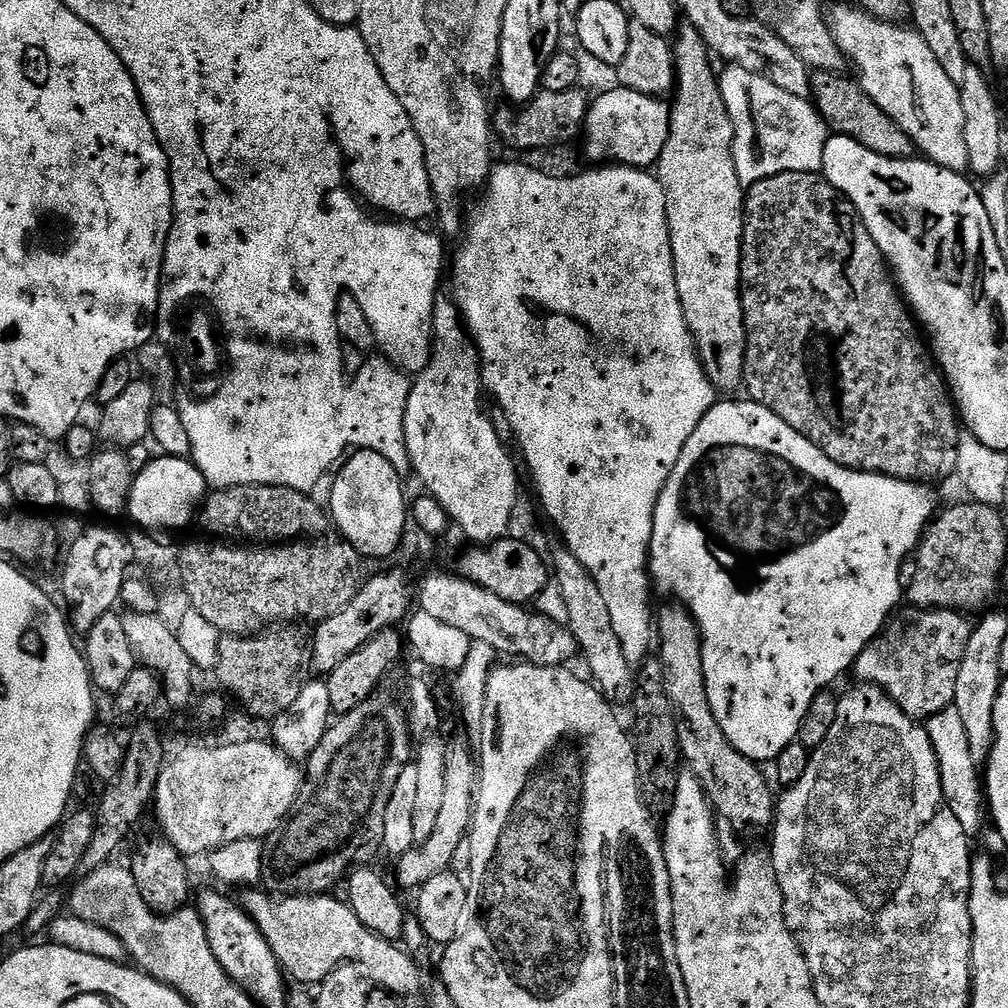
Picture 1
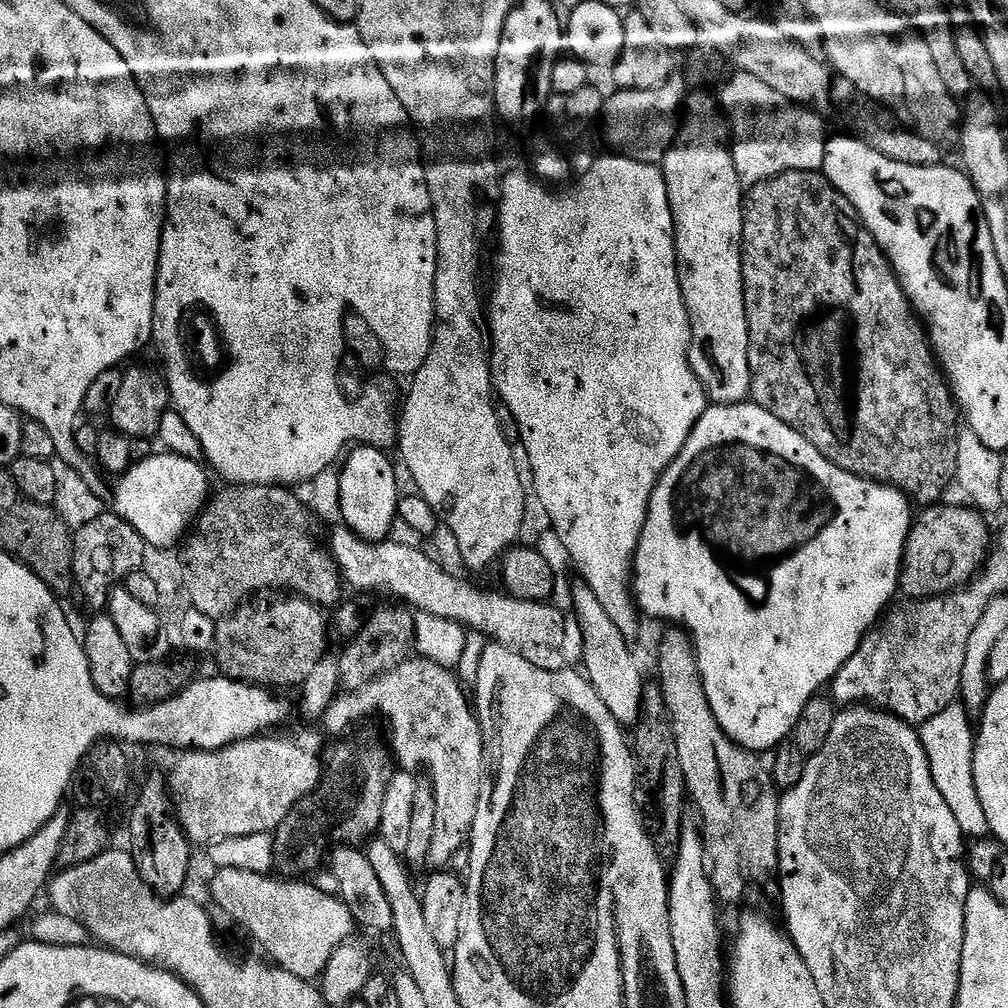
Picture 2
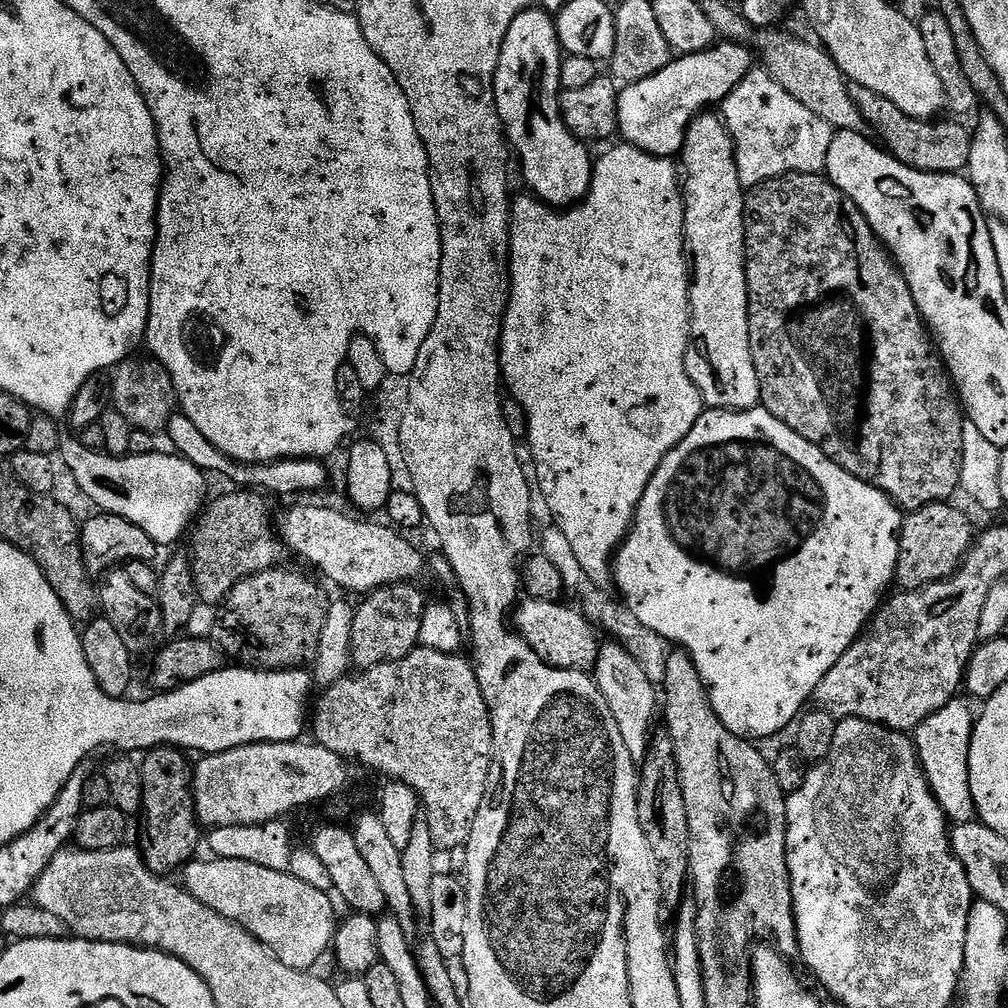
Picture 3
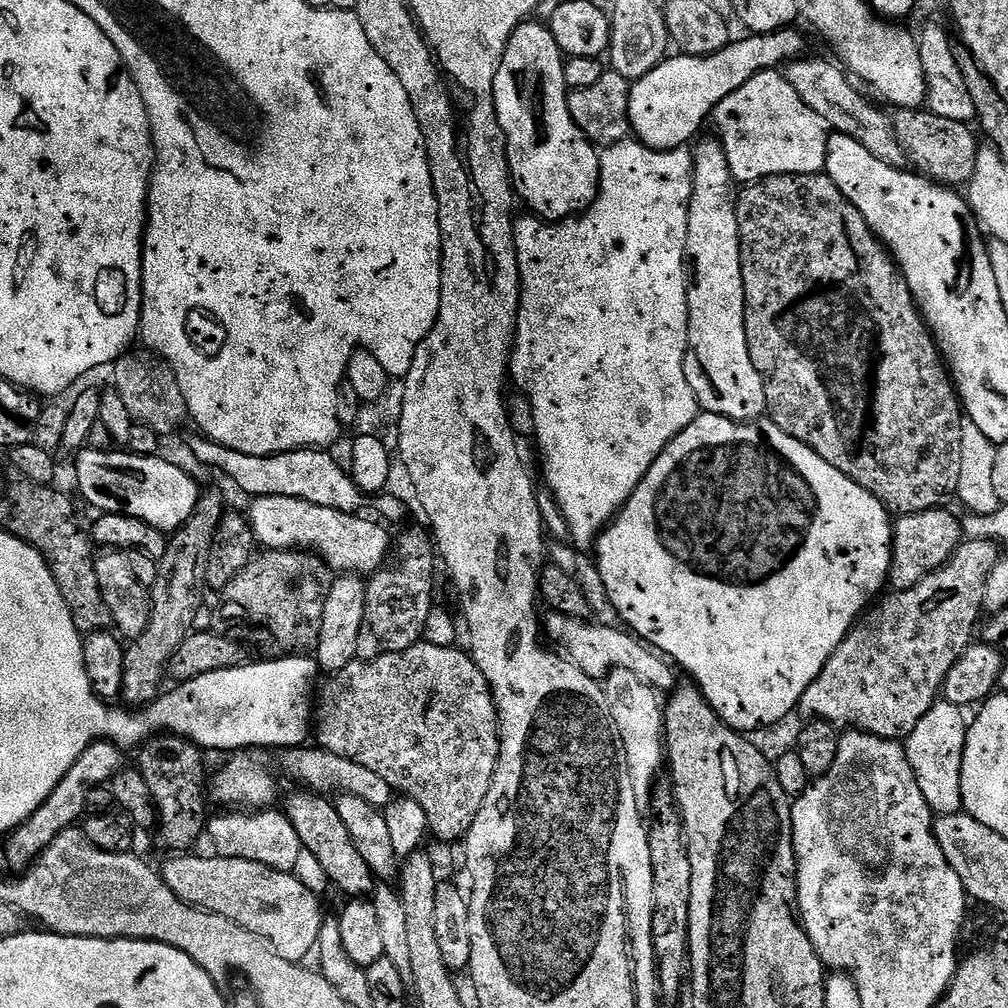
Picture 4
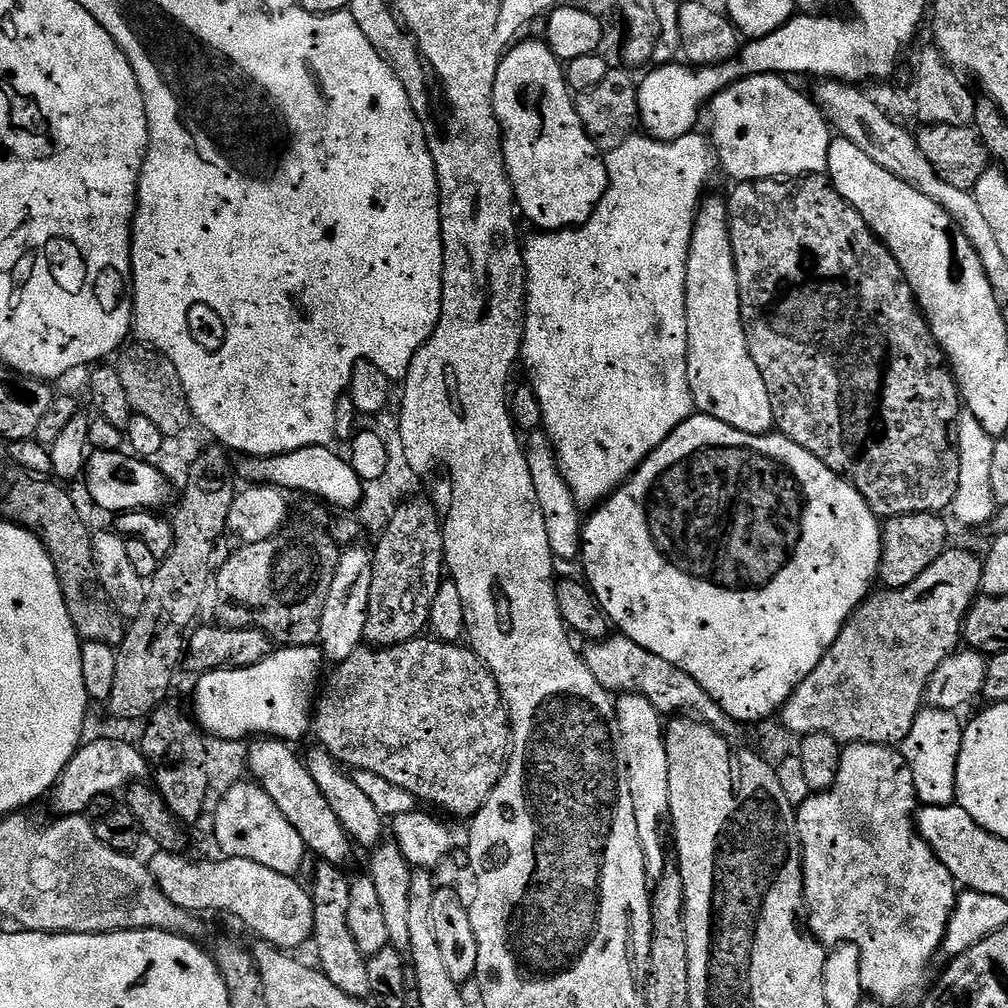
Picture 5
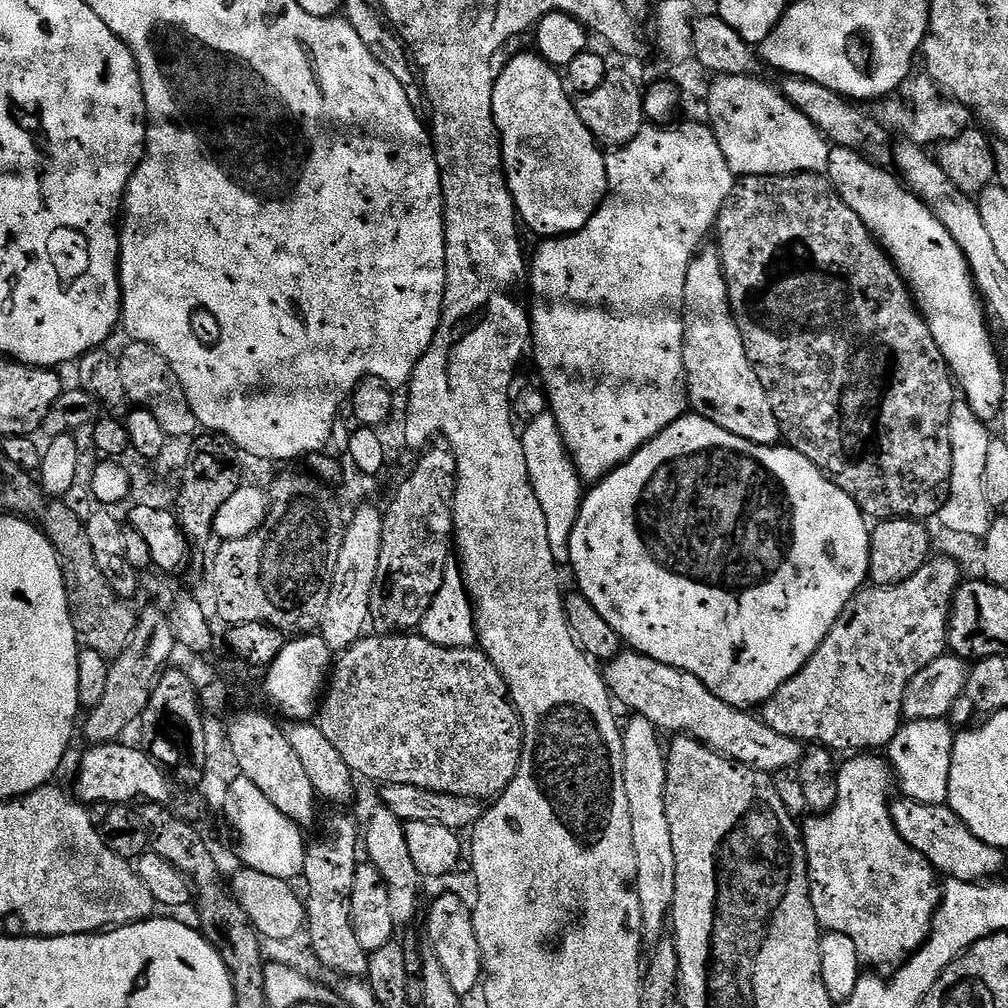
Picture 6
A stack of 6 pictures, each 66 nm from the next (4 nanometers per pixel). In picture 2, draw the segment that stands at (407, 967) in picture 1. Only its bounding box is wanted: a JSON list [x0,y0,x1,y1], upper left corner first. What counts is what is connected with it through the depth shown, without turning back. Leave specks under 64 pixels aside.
[212,868,353,981]

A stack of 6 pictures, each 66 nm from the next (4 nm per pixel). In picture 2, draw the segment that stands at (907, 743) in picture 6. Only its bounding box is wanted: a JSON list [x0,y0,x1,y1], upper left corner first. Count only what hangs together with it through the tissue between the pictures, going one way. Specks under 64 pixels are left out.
[919,702,989,838]

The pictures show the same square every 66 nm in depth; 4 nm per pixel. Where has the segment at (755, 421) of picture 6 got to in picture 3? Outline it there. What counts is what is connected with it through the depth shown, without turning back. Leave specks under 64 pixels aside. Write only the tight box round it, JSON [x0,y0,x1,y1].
[682,114,761,412]

